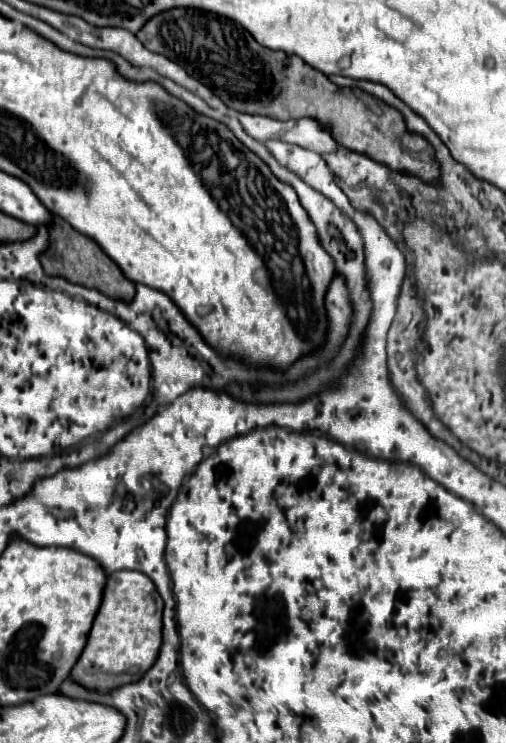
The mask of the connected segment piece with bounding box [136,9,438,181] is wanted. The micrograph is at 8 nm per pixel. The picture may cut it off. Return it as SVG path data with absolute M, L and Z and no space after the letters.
M172 9L152 17L136 37L150 51L184 67L188 75L204 83L234 111L282 121L312 117L328 127L342 147L366 153L392 169L412 171L426 181L438 179L432 145L420 135L408 133L396 109L360 89L344 89L330 83L324 73L312 69L296 55L262 47L244 27L226 17L200 9Z

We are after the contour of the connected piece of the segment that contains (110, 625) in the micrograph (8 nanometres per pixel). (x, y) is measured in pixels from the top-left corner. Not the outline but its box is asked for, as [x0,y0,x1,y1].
[72,571,164,693]

